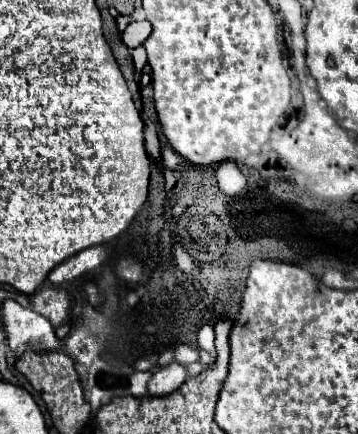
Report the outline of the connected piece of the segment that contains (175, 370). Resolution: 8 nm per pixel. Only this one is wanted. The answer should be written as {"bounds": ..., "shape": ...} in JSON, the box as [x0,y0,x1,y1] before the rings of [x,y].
{"bounds":[148,361,186,395],"shape":[[[172,361],[170,365],[156,369],[156,373],[148,383],[148,391],[152,395],[168,395],[176,391],[184,381],[186,381],[186,367],[180,365],[178,361]]]}

